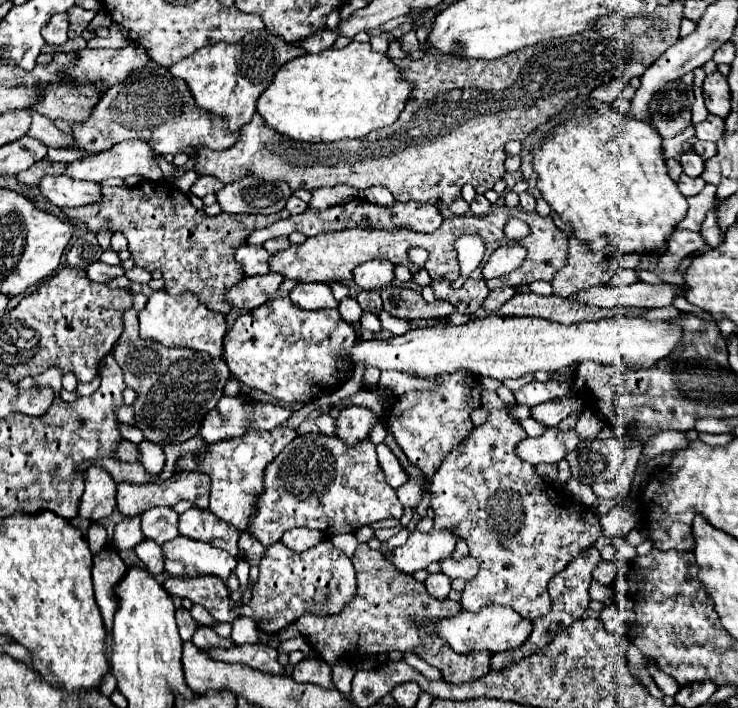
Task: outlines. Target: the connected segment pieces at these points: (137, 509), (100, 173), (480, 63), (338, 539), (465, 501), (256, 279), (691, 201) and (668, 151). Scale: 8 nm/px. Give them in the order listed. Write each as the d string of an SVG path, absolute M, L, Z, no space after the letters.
M182 471L176 473L172 479L164 481L164 483L150 483L150 485L132 485L132 483L120 483L116 487L116 509L120 511L122 517L132 517L132 515L140 515L142 511L156 507L156 505L176 505L182 499L188 499L192 503L196 503L198 507L208 507L208 495L210 495L210 477L206 473L198 473L198 471Z
M122 141L114 147L110 147L108 151L100 151L96 155L90 155L90 157L82 157L82 159L76 159L72 163L66 165L64 169L64 175L66 177L72 177L72 179L84 179L84 181L104 181L108 177L128 177L128 175L140 175L144 179L152 179L152 181L160 181L164 175L160 171L160 167L154 163L154 153L150 151L150 147L142 141Z
M670 3L666 7L658 7L650 15L632 15L620 17L616 13L606 15L596 21L596 27L576 33L572 37L554 39L548 43L540 43L534 47L526 47L524 51L500 57L500 59L458 59L452 55L438 55L436 51L428 51L422 59L392 59L396 63L400 75L408 79L412 87L412 95L396 123L384 129L372 131L364 139L350 139L338 143L300 143L288 139L272 129L268 129L262 117L256 113L250 123L246 123L240 131L240 139L234 147L226 151L210 151L200 149L194 157L194 169L198 175L212 175L222 183L232 183L234 179L244 179L248 175L264 181L284 181L296 189L318 189L318 187L334 187L348 185L354 189L368 189L374 185L390 189L396 201L422 201L440 207L440 211L448 209L452 201L460 197L462 185L470 183L478 195L484 195L492 185L506 173L504 169L504 145L510 139L524 139L532 131L544 127L544 123L562 111L574 97L588 95L598 85L620 79L624 85L632 77L640 77L672 43L678 39L682 21L682 3Z
M348 533L348 535L332 535L332 545L338 547L340 551L344 551L348 557L352 557L352 553L356 551L356 535L354 533Z
M492 409L488 419L482 425L474 425L468 439L446 455L428 485L430 507L436 513L434 529L450 529L466 539L470 555L480 563L478 575L468 581L462 591L462 609L470 613L480 611L490 603L498 603L516 609L524 619L530 621L544 617L552 609L548 581L558 575L576 555L580 555L580 551L592 547L602 535L600 515L588 507L576 505L566 493L562 493L562 497L552 497L548 483L540 479L536 467L524 463L524 459L516 455L518 443L526 437L526 431L504 411Z
M278 273L254 275L248 279L242 279L240 283L230 287L228 291L224 291L224 299L232 309L250 311L250 309L264 305L274 295L274 291L278 289L278 285L282 281L284 281L284 277Z
M706 185L698 195L688 197L688 213L686 219L682 219L682 223L676 225L678 231L686 229L686 231L698 231L706 213L712 209L714 205L714 195L716 195L716 187L714 185Z
M690 125L686 131L682 131L680 135L676 135L674 139L664 141L664 143L662 143L662 147L664 147L664 157L666 157L666 159L668 159L668 157L676 157L676 151L682 151L682 145L684 145L684 141L688 141L688 139L692 137L692 131L694 131L694 127Z

